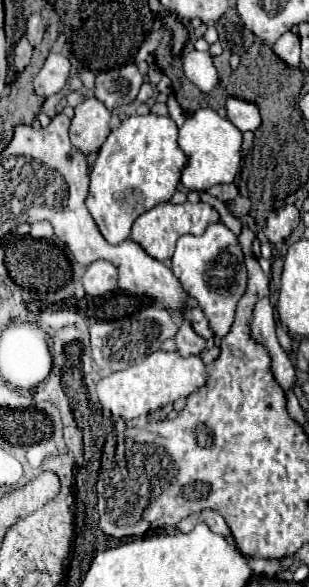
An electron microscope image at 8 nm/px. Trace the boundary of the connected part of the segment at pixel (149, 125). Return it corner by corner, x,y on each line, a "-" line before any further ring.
147,114
147,116
129,116
127,120
123,120
121,126
113,130
103,142
97,154
97,160
91,168
91,174
89,174
89,194
87,194
85,206
89,214
93,216
103,238
109,244
125,242
131,236
131,228
137,216
141,216
143,212
151,210
153,206
161,202
169,202
177,190
179,174
185,162
187,158
177,146
177,126
169,116

